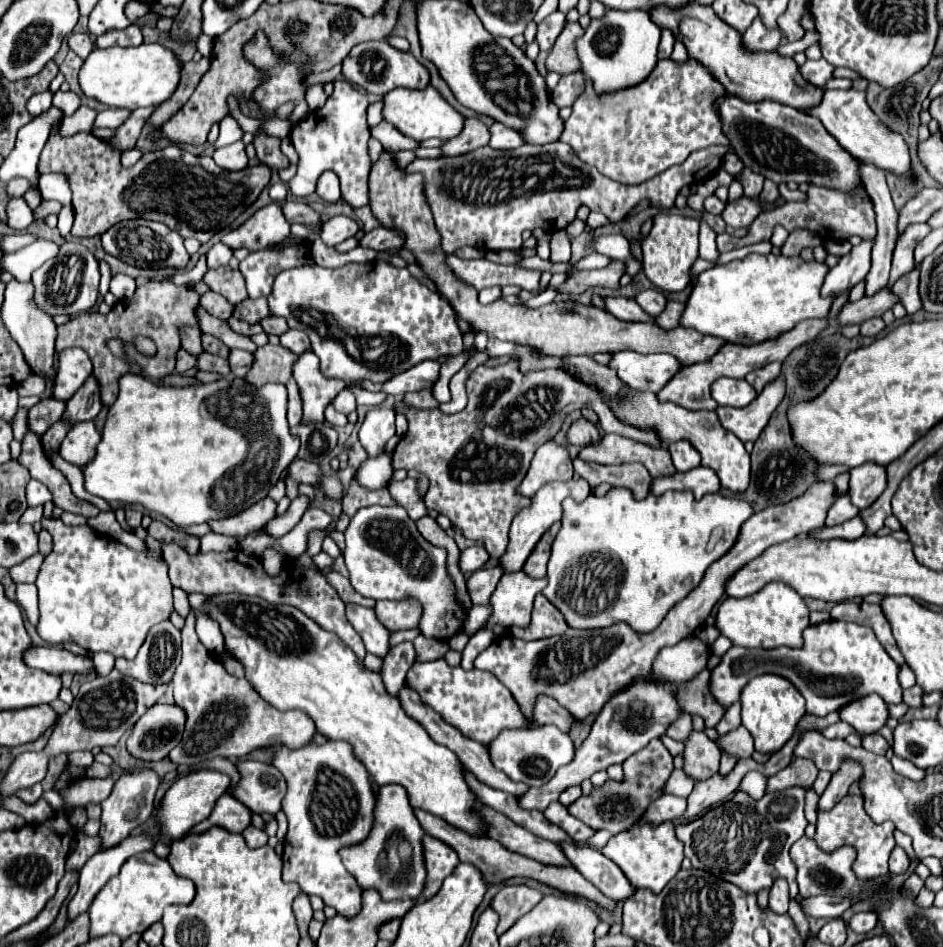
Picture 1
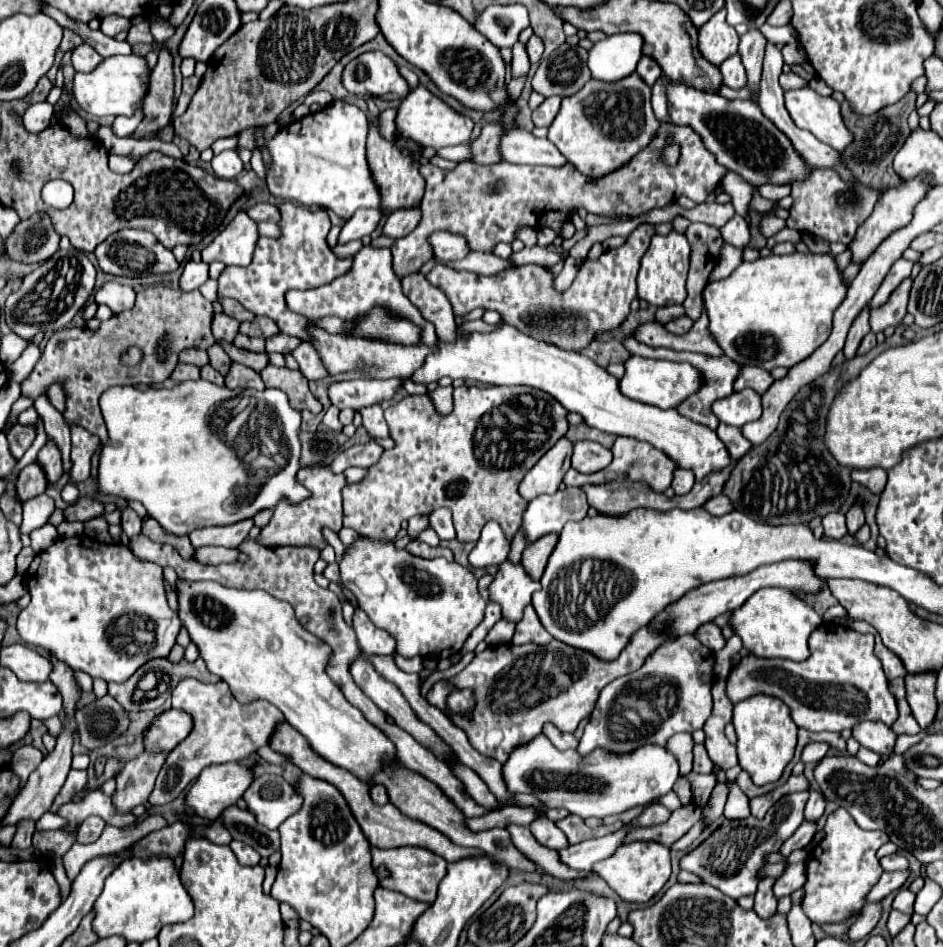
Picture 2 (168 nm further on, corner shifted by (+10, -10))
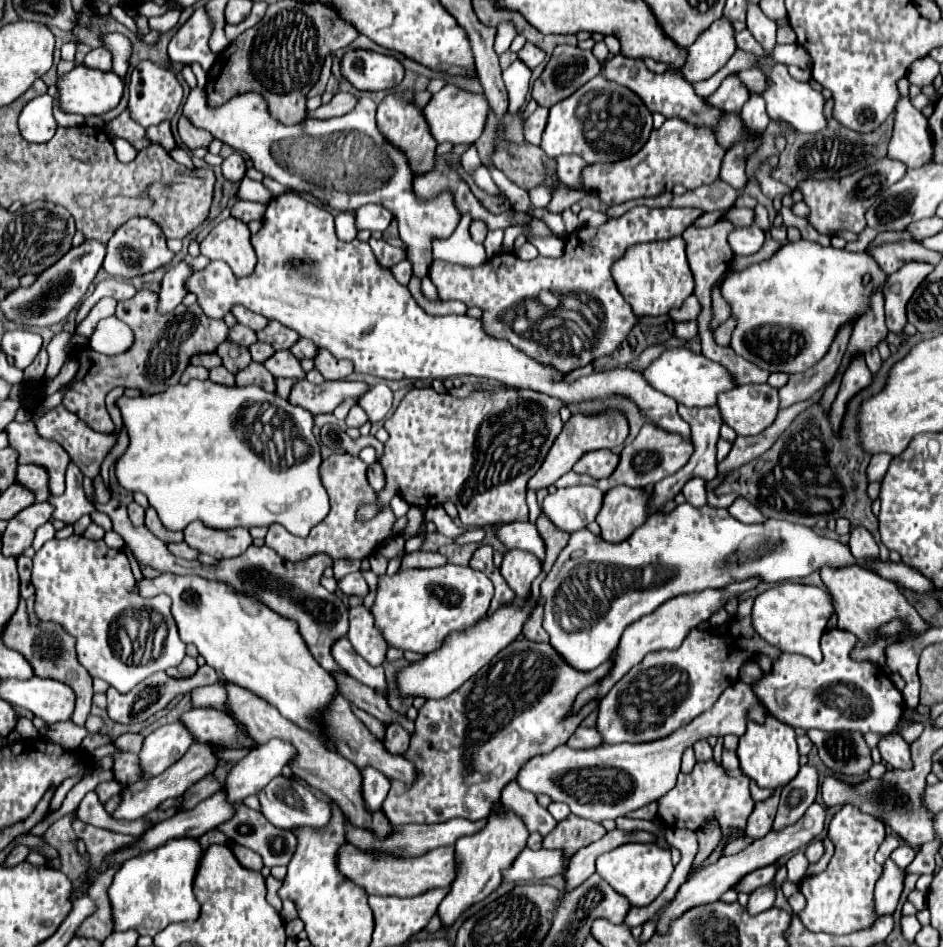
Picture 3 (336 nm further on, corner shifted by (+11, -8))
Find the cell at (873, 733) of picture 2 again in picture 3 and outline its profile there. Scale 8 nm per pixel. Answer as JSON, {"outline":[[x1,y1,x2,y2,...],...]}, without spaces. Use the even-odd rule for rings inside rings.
{"outline":[[886,734,878,742,882,760,894,768,910,768,910,746,900,734]]}

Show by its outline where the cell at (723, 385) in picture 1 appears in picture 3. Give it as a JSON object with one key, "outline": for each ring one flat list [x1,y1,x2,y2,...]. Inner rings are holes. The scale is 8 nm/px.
{"outline":[[746,384,718,396,724,424,736,434,758,434,770,426,778,414,778,390,770,384]]}

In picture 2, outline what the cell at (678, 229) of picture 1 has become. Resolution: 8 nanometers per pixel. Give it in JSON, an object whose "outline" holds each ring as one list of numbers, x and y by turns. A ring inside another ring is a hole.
{"outline":[[671,232,667,236,653,236,651,246,641,260,641,270,637,278,637,296,657,308,683,304,687,296,687,290,685,290,687,270,689,270,689,242,685,234]]}

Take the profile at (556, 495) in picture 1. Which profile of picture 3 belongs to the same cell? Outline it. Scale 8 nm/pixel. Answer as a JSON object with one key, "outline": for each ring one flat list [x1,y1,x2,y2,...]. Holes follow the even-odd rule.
{"outline":[[570,486,558,488,554,494,548,494,542,502,542,512,550,518,558,530,576,532,594,522,604,492,594,486]]}

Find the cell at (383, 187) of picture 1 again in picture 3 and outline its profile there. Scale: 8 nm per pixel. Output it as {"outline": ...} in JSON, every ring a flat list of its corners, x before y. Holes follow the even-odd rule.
{"outline":[[412,92,406,94,388,94,380,106,378,106,378,114,376,114,376,122,378,122,378,130,380,134,394,146,398,146,398,150,402,150,410,162,410,170,414,176,420,176,424,172,430,172,436,166,436,140,432,138,422,112,418,106,412,104]]}

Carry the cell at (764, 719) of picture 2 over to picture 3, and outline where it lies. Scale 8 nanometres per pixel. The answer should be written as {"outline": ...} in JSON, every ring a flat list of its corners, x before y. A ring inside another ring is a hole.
{"outline":[[772,714,762,726,758,726,758,722,750,722,750,726,746,726,746,734,740,738,736,752,740,758,742,772,752,778,760,788,784,786,798,774,800,754,796,748,796,732,792,726,786,726]]}

